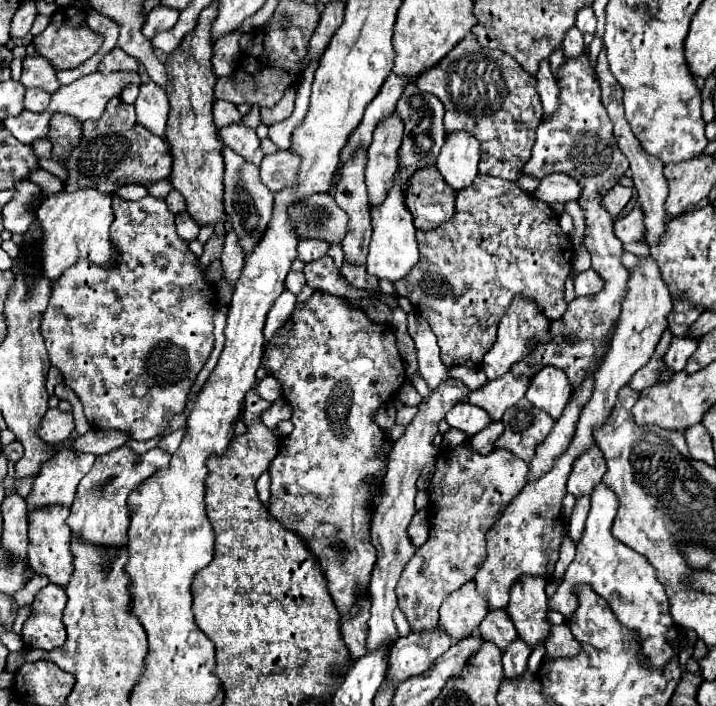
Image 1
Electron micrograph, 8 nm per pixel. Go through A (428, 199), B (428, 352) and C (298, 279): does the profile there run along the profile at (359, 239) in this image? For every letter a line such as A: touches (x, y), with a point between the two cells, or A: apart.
A: apart
B: apart
C: apart

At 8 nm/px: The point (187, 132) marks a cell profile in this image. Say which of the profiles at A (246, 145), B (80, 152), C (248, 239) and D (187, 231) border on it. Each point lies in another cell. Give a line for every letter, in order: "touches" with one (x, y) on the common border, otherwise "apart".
A: touches (218, 137)
B: touches (171, 158)
C: touches (223, 179)
D: touches (193, 219)

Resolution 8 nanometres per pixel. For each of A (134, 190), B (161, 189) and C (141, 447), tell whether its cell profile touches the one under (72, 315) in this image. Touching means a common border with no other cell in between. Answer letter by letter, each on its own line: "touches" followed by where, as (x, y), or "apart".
A: touches (130, 200)
B: touches (156, 196)
C: touches (144, 440)

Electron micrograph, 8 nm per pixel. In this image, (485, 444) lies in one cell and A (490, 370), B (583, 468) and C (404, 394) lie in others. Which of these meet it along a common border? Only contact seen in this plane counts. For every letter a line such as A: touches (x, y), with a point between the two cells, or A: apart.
A: apart
B: apart
C: apart

